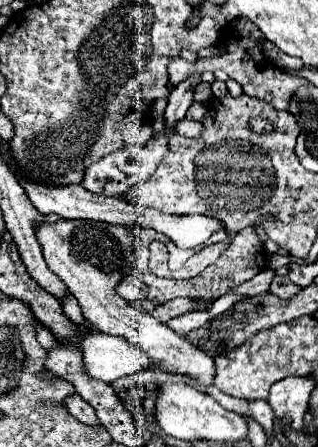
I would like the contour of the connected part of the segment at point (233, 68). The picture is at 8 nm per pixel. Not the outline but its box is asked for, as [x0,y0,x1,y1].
[168,17,302,111]

